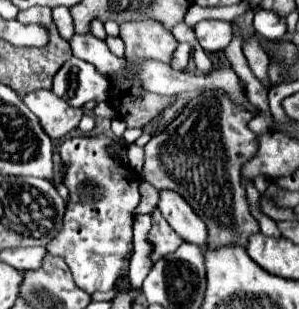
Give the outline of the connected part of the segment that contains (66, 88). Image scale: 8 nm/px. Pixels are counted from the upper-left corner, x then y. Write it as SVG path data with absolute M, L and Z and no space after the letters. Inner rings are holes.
M76 57L68 59L54 75L52 91L72 107L84 107L88 101L108 101L110 81L94 67Z

